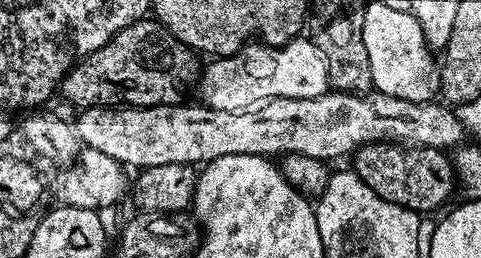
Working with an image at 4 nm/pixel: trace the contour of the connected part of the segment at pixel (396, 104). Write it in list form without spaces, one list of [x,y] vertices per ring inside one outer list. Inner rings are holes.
[[[331,90],[316,98],[280,98],[267,100],[257,108],[245,108],[239,112],[216,110],[201,103],[157,104],[155,108],[131,108],[129,106],[103,106],[100,108],[83,108],[77,113],[76,131],[78,139],[85,147],[100,150],[108,158],[117,160],[123,166],[131,164],[134,170],[164,166],[165,164],[205,165],[224,154],[252,154],[267,158],[282,158],[289,153],[307,155],[308,158],[333,162],[337,156],[349,157],[363,144],[375,142],[393,142],[395,145],[434,147],[454,150],[463,143],[463,121],[459,120],[457,111],[451,110],[445,103],[431,102],[417,104],[404,98],[392,98],[383,92],[373,90],[359,94],[356,92],[339,92]]]

